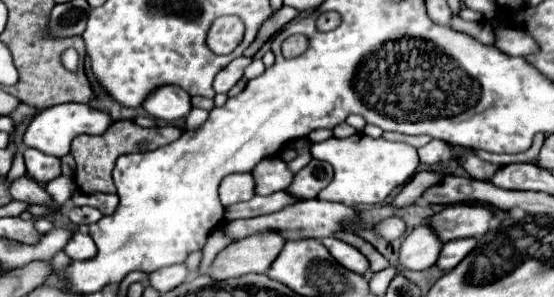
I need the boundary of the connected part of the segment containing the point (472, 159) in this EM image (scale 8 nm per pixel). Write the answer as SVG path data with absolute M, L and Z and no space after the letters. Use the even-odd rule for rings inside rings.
M466 153L462 159L464 159L464 161L462 161L462 167L466 169L466 173L468 173L472 179L490 181L492 175L500 169L500 167L496 167L496 165L490 165L490 163L478 159L478 157L472 155L472 153Z

